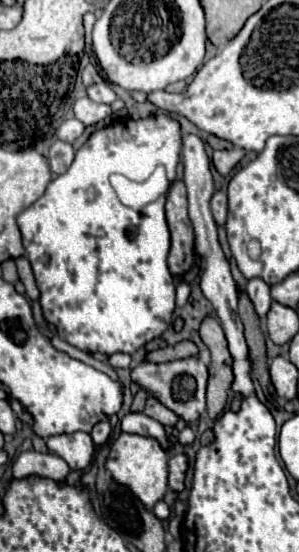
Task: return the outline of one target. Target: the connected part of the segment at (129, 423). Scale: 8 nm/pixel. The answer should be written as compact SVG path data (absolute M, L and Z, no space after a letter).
M129 412L127 416L123 416L123 420L121 420L121 428L123 428L123 432L129 432L129 434L153 436L153 438L157 438L157 440L161 442L163 448L169 446L163 426L161 426L157 420L145 416L143 412Z

